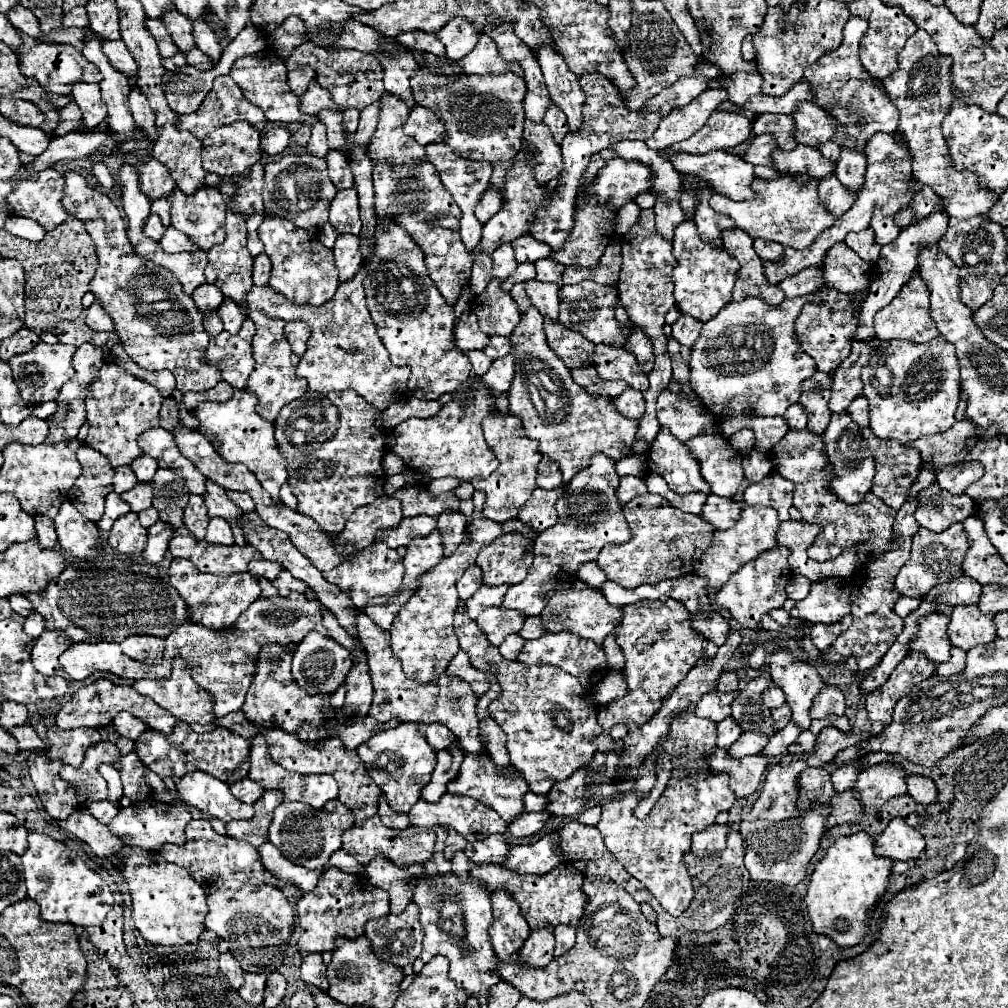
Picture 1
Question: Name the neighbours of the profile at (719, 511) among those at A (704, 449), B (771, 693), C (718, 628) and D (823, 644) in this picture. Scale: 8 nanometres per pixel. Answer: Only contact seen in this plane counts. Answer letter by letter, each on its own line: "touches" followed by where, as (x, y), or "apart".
A: touches (723, 496)
B: apart
C: apart
D: apart

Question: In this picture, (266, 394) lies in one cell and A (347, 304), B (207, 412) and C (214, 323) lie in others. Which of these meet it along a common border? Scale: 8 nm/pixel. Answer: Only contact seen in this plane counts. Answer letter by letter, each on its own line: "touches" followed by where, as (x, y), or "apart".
A: touches (268, 315)
B: touches (256, 404)
C: apart

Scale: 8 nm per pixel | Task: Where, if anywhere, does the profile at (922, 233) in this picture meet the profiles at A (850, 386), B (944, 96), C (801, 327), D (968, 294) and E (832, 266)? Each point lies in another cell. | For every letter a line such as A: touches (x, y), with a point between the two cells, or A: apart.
A: touches (863, 341)
B: touches (945, 211)
C: touches (856, 327)
D: touches (945, 231)
E: touches (871, 280)

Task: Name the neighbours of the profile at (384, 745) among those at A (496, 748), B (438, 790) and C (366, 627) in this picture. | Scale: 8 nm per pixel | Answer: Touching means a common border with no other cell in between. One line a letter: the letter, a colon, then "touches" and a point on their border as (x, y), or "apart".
A: apart
B: touches (430, 776)
C: touches (408, 722)

